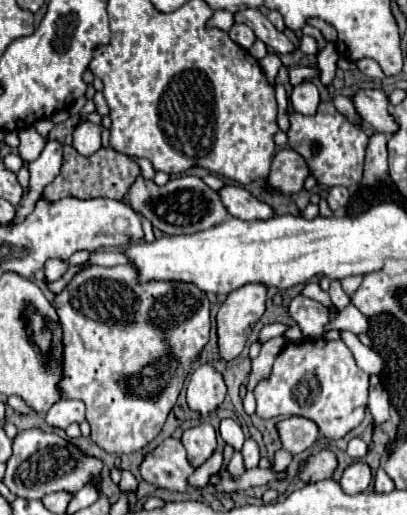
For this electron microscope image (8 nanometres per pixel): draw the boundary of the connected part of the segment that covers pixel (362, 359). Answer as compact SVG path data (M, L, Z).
M340 330L340 338L346 342L346 346L352 350L354 358L356 358L356 364L366 372L366 374L380 374L382 370L382 358L370 350L368 346L364 346L356 334L348 332L348 330Z

